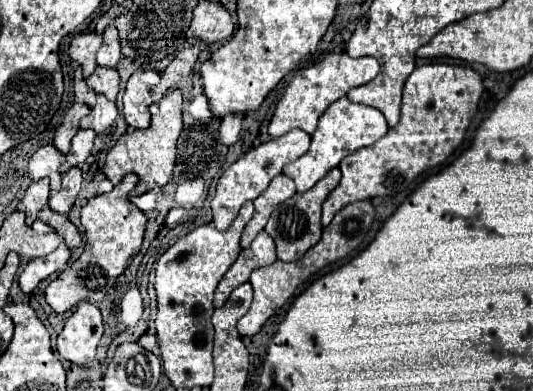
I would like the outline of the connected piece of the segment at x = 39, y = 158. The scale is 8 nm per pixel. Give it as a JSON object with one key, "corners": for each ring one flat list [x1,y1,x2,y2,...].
{"corners":[[46,144,34,152,28,166,28,176,32,180,40,180,44,176,50,178,50,188,60,190,60,164,64,162,64,154,58,152,52,144]]}

